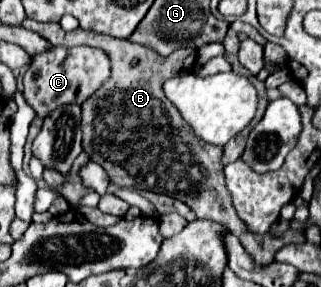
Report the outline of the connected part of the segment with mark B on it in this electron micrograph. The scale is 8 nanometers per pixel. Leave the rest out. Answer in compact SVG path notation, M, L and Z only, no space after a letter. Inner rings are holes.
M25 19L21 27L39 33L51 45L89 45L105 51L111 59L111 75L109 79L81 105L83 109L83 151L91 161L105 167L111 177L111 183L129 189L145 189L153 193L163 193L173 199L183 201L191 207L197 219L219 221L233 235L241 239L245 251L259 263L267 265L273 261L277 249L287 243L303 241L305 235L289 229L281 237L273 237L271 233L253 235L245 231L245 223L233 211L233 203L229 199L229 189L225 187L223 175L223 147L205 143L193 135L193 129L181 119L177 107L165 97L163 83L169 77L187 73L195 67L197 51L187 47L171 53L169 57L161 57L151 49L145 49L135 43L127 43L127 39L115 39L111 35L75 29L65 33L59 23L37 23L33 19Z

